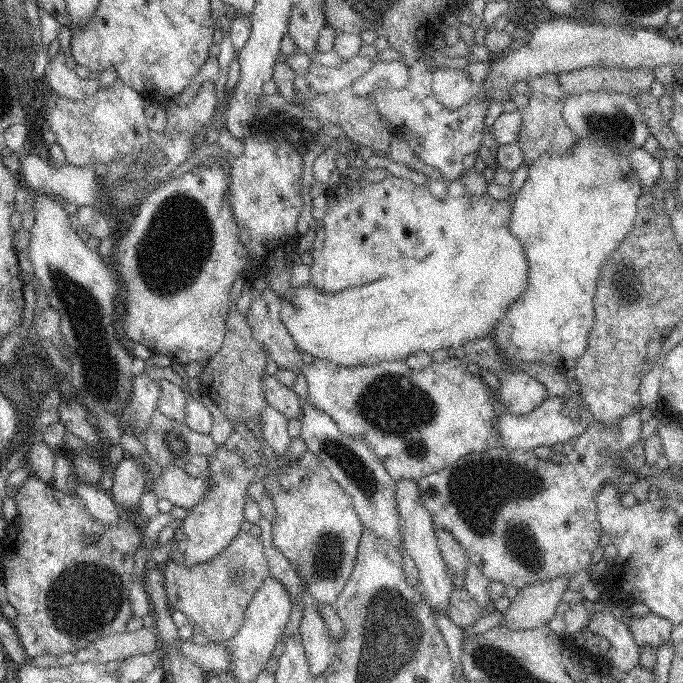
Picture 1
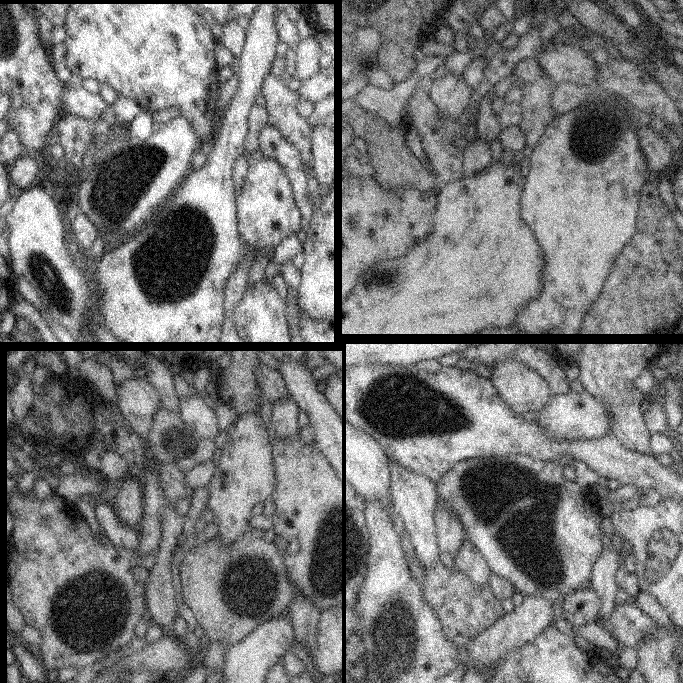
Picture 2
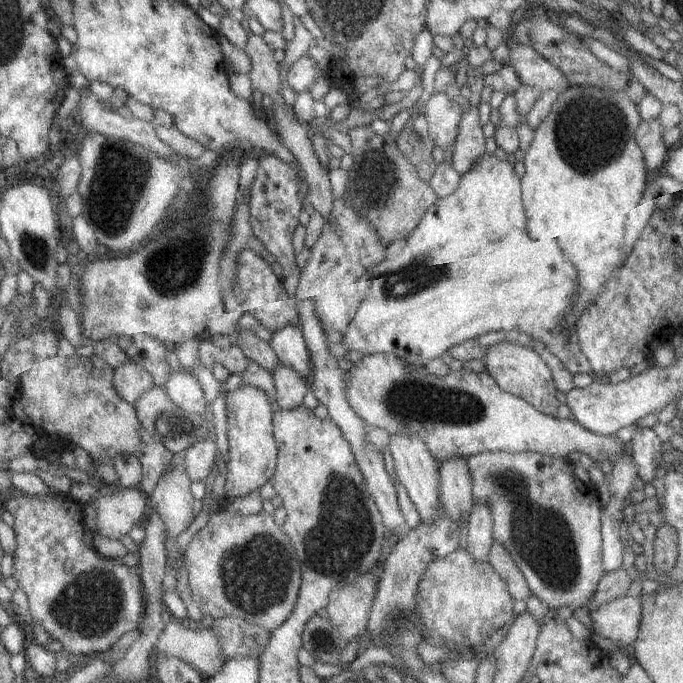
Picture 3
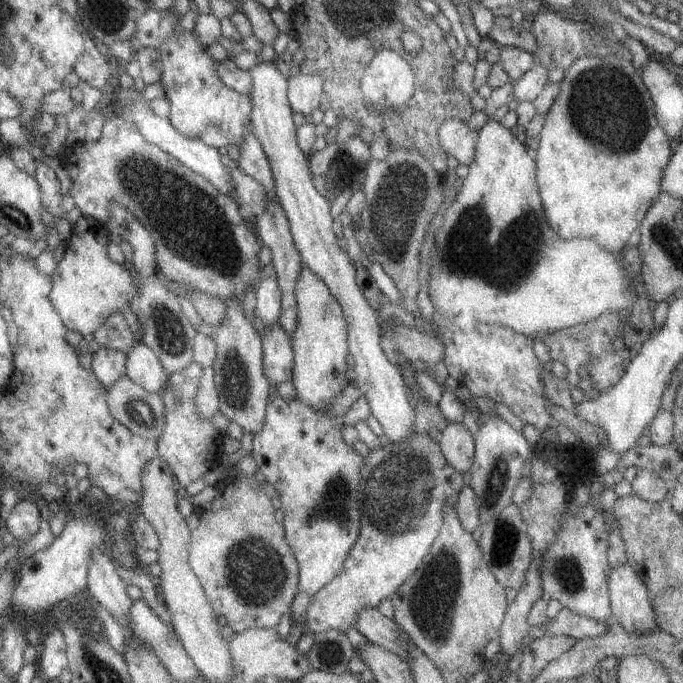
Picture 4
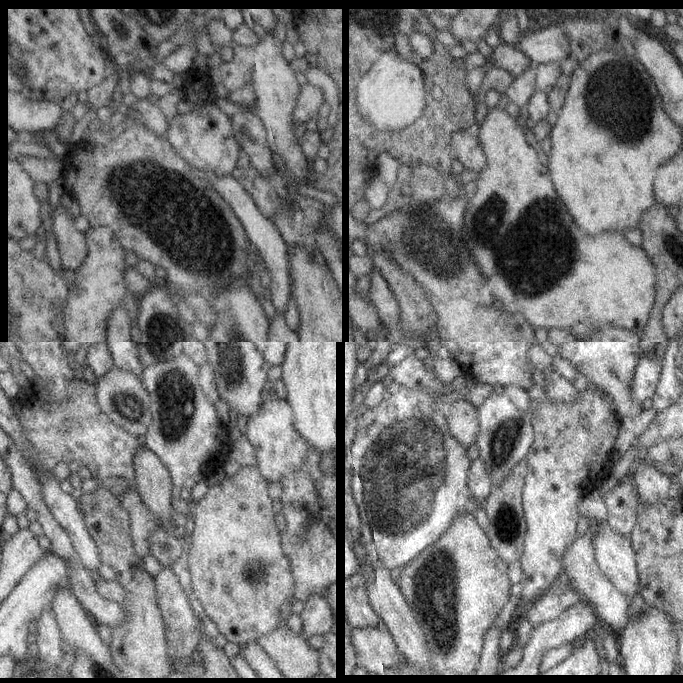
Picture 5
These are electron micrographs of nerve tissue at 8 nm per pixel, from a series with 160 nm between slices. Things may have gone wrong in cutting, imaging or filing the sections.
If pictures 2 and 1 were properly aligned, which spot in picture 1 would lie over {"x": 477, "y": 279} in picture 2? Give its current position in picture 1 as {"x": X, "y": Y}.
{"x": 477, "y": 287}

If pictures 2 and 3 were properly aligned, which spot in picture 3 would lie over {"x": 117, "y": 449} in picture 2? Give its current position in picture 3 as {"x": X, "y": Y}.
{"x": 120, "y": 437}

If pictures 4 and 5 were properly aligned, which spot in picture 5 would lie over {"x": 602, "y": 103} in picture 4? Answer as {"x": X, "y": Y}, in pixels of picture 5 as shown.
{"x": 607, "y": 103}

